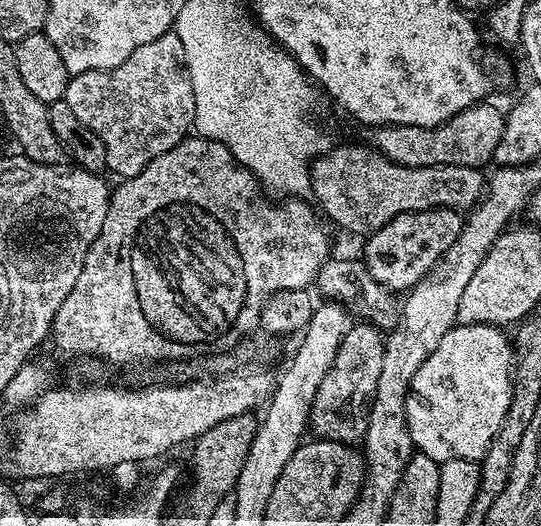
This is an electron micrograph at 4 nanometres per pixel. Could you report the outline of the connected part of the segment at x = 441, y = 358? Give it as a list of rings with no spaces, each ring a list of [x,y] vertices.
[[[455,324],[444,339],[436,343],[436,351],[420,363],[406,397],[406,423],[417,452],[439,463],[452,459],[481,462],[512,403],[514,350],[511,338],[502,333],[505,332],[496,325]]]

